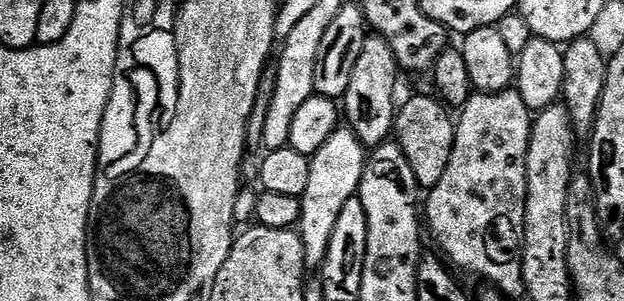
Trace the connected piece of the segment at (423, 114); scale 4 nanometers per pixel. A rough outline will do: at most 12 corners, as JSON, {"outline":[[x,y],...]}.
{"outline":[[435,96],[403,102],[395,144],[417,183],[436,185],[456,134]]}

